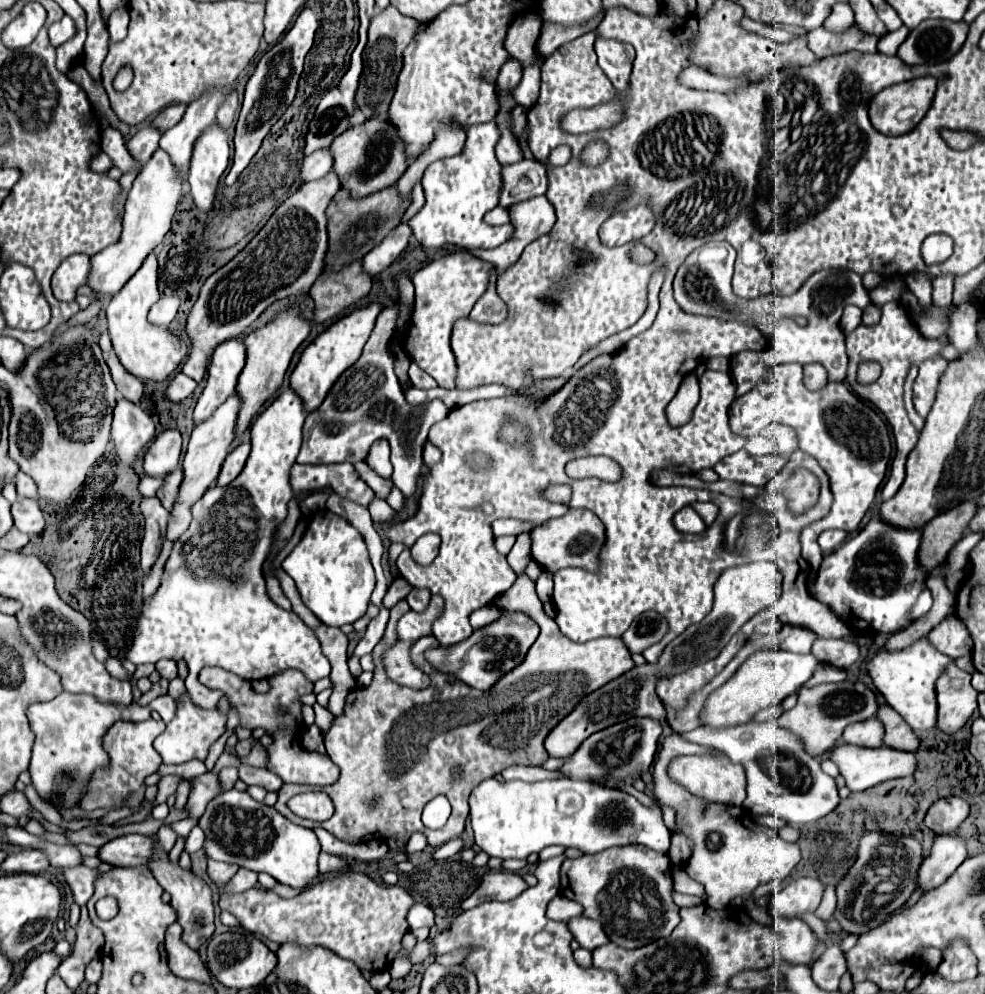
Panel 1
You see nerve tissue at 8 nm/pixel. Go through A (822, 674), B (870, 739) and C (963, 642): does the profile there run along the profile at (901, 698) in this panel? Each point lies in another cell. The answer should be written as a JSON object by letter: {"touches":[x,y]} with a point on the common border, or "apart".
{"A":"apart","B":"apart","C":{"touches":[939,650]}}

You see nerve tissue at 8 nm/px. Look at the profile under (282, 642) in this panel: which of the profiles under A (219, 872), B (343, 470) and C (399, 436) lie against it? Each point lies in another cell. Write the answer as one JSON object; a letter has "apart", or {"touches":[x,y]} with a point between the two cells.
{"A":"apart","B":{"touches":[289,481]},"C":{"touches":[302,437]}}

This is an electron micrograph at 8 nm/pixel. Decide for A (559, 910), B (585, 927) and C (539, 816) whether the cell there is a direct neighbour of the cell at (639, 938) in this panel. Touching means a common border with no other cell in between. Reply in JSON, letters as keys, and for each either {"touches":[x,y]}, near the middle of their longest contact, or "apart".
{"A":{"touches":[579,904]},"B":{"touches":[601,925]},"C":{"touches":[626,845]}}

